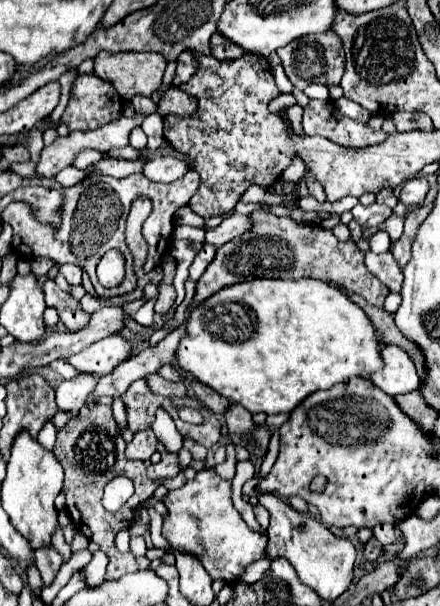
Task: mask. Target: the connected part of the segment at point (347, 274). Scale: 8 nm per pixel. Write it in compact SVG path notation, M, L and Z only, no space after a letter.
M265 210L253 212L251 218L255 220L251 232L245 232L243 236L233 238L231 242L217 248L215 260L197 282L197 294L189 310L225 286L263 276L279 280L295 280L303 276L319 278L323 282L343 286L347 292L363 296L371 306L383 306L389 290L365 268L363 252L355 246L355 242L341 242L331 234L331 230L297 224L293 218L279 218Z

